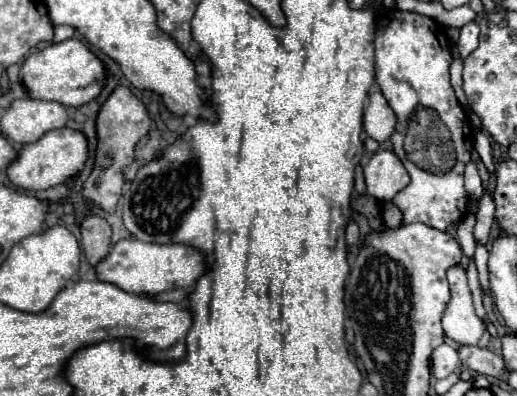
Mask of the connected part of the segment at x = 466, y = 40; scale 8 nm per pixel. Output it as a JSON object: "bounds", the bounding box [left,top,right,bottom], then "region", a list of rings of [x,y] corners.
{"bounds":[458,21,480,57],"region":[[[474,21],[466,23],[462,29],[460,29],[460,41],[458,41],[458,51],[460,51],[460,57],[468,57],[476,45],[478,45],[478,35],[480,35],[480,29]]]}

